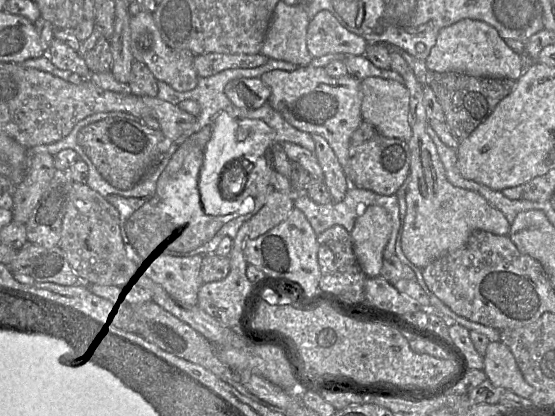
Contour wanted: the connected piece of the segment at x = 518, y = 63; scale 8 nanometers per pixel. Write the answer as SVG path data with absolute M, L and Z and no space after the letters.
M462 19L439 31L425 66L438 73L454 72L473 77L509 78L517 81L524 72L524 56L514 52L489 24Z

